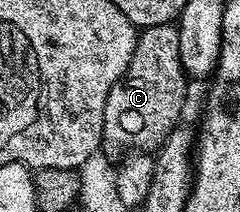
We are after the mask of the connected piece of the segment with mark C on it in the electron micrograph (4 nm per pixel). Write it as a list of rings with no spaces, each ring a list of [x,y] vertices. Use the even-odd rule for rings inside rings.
[[[161,24],[139,31],[136,50],[128,70],[112,86],[108,102],[104,102],[104,130],[102,131],[101,151],[110,158],[121,158],[131,152],[153,153],[162,147],[168,134],[179,127],[182,107],[186,104],[186,83],[188,77],[180,62],[180,34],[174,24]]]

